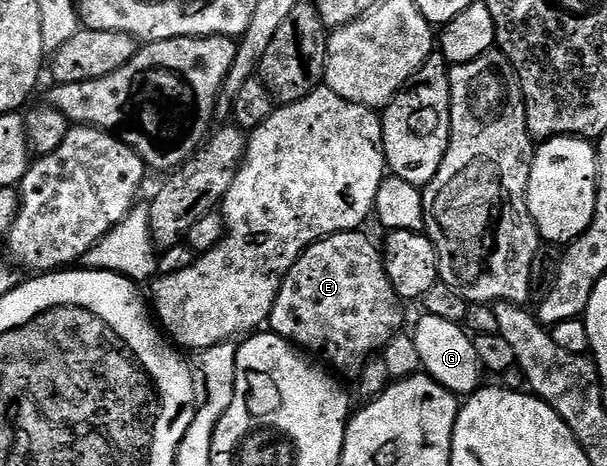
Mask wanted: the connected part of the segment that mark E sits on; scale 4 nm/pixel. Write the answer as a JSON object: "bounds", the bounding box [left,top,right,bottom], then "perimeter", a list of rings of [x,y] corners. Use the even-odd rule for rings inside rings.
{"bounds":[267,230,404,376],"perimeter":[[[363,230],[343,231],[310,244],[281,279],[280,291],[276,294],[267,322],[271,334],[281,335],[305,352],[324,354],[325,361],[329,363],[327,366],[333,372],[341,371],[352,376],[368,364],[375,351],[377,354],[398,334],[404,323],[404,311],[400,308],[403,307],[402,300],[396,296],[396,290],[384,272],[381,248],[377,244],[375,247],[364,234]]]}

